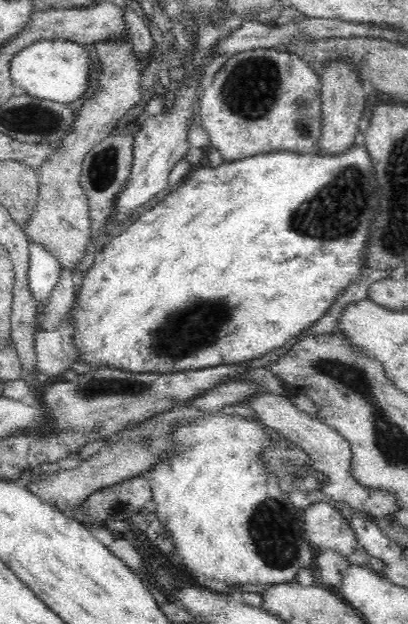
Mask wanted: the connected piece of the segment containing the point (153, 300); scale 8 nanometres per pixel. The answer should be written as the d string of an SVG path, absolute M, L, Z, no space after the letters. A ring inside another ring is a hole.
M355 143L350 151L341 156L327 156L319 151L308 155L279 151L223 161L219 167L196 169L175 190L166 192L163 201L145 211L125 231L110 239L84 273L78 283L78 295L71 310L74 327L72 343L79 354L76 361L95 368L108 367L132 373L178 373L249 362L306 334L307 329L325 315L337 295L355 283L361 269L366 267L365 243L369 237L369 221L373 221L377 213L379 197L373 169L365 145Z

